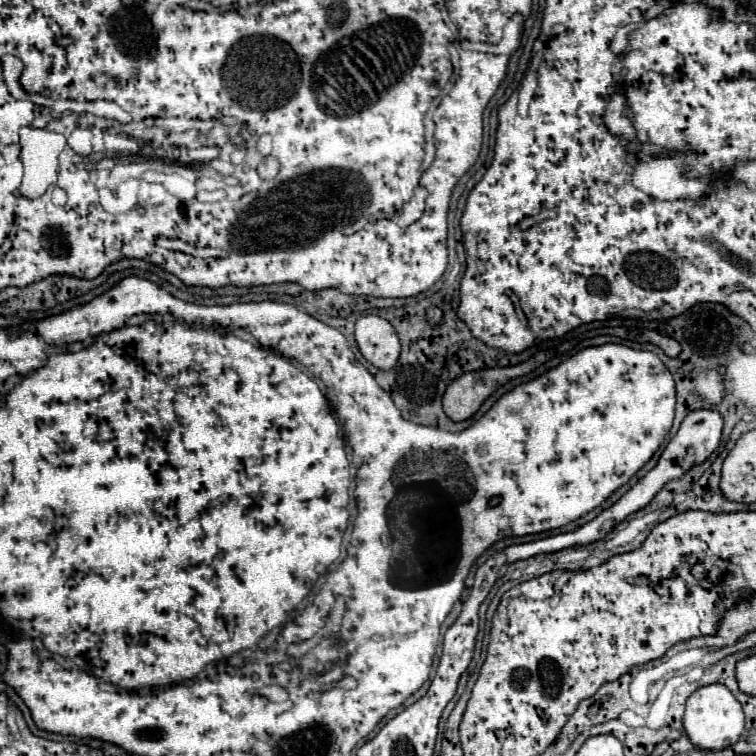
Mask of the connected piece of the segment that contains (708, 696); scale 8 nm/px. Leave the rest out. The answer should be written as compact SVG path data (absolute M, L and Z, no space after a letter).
M710 683L696 689L686 701L684 729L690 741L700 749L724 749L734 745L744 731L744 711L740 701L722 683Z

